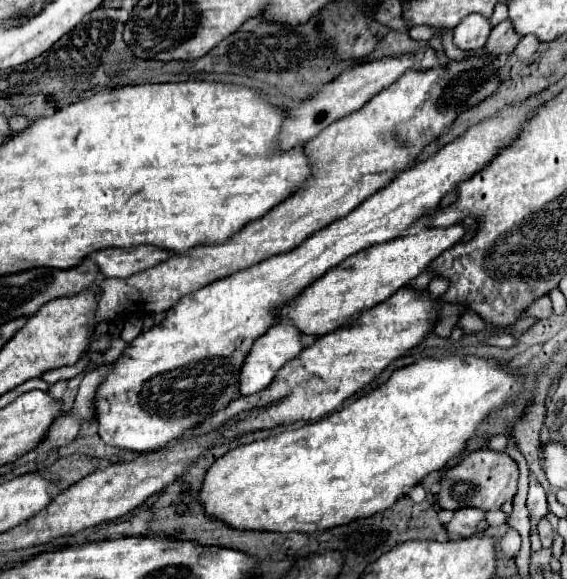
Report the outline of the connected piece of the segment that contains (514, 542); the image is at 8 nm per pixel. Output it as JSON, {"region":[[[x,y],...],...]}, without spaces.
{"region":[[[509,529],[507,535],[499,541],[499,551],[509,559],[513,559],[519,553],[519,547],[521,547],[521,537],[515,529]]]}

